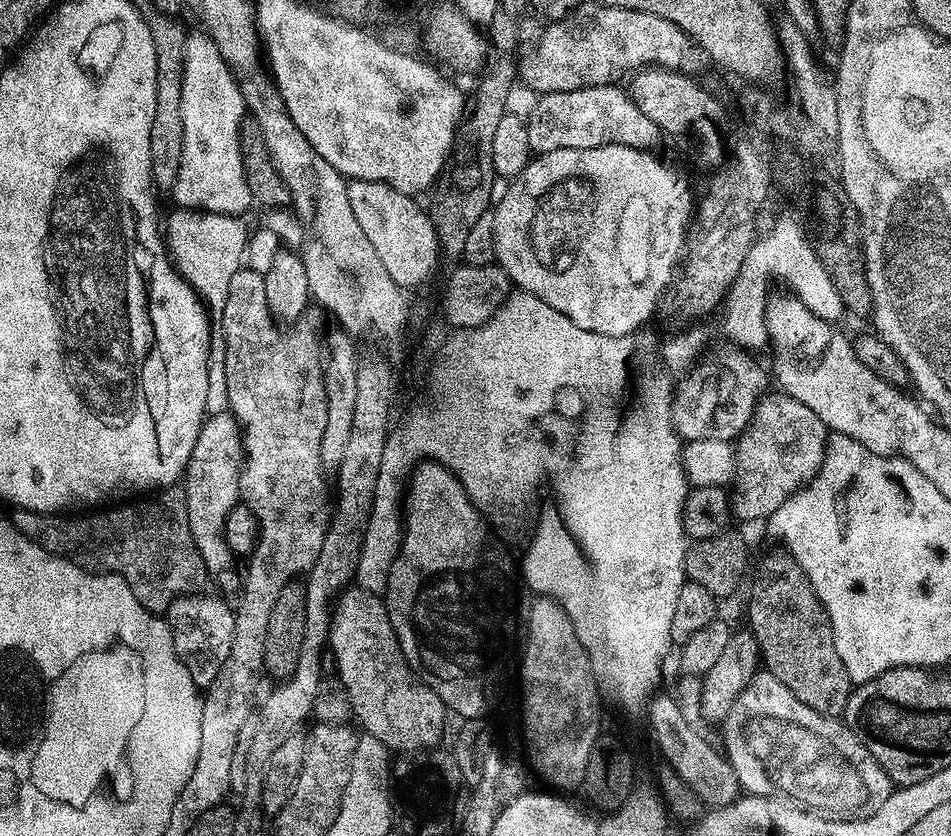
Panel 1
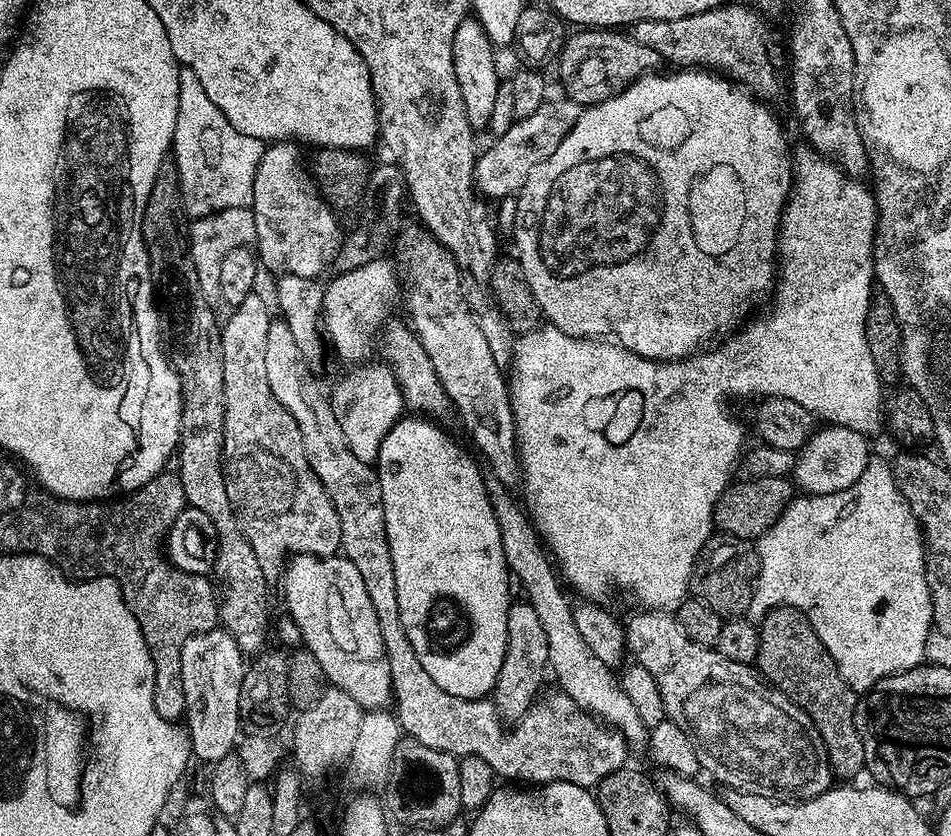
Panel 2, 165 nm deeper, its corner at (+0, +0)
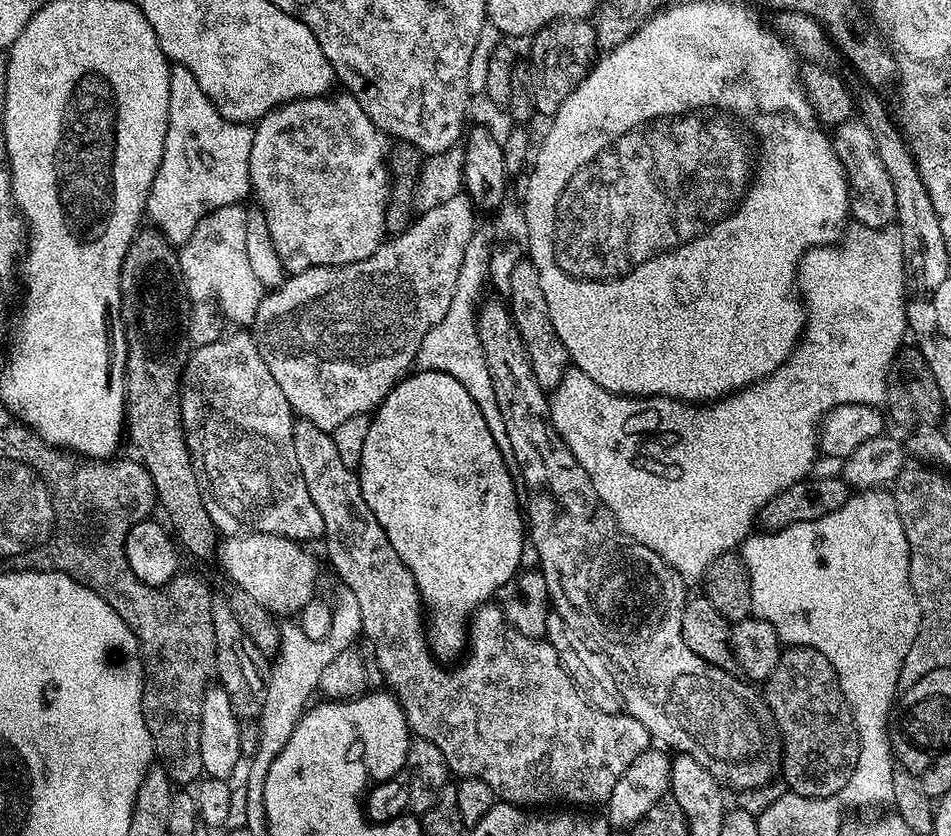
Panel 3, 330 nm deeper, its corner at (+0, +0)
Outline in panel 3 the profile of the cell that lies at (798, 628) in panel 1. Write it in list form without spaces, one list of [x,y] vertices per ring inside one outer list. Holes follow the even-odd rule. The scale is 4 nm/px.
[[[788,646],[781,651],[778,666],[774,666],[774,674],[766,681],[762,695],[772,711],[776,729],[780,731],[782,745],[782,780],[792,787],[791,795],[805,800],[825,800],[836,796],[842,786],[850,782],[850,774],[854,774],[854,766],[858,766],[858,730],[854,726],[854,718],[850,706],[840,689],[834,666],[821,652],[813,648]]]

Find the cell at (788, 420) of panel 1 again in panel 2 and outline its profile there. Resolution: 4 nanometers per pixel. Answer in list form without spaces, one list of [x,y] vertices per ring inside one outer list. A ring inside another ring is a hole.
[[[848,424],[817,427],[800,451],[795,453],[796,465],[790,476],[801,493],[810,496],[838,494],[862,478],[862,470],[866,470],[870,459],[868,440],[852,427]]]

